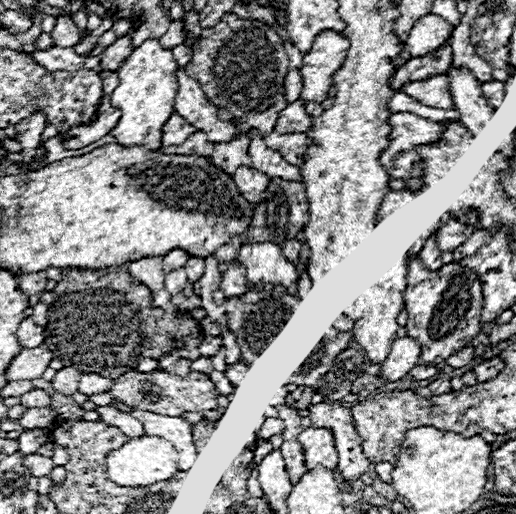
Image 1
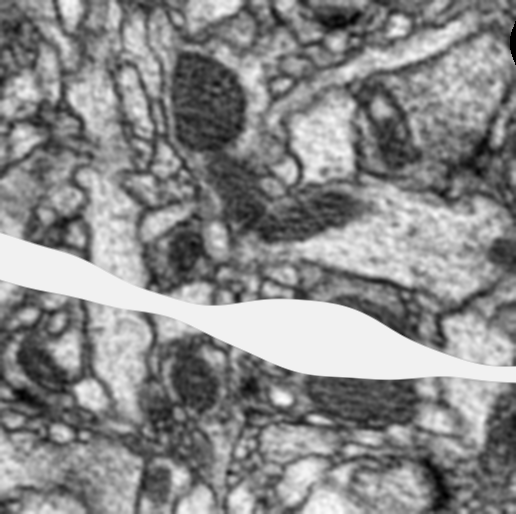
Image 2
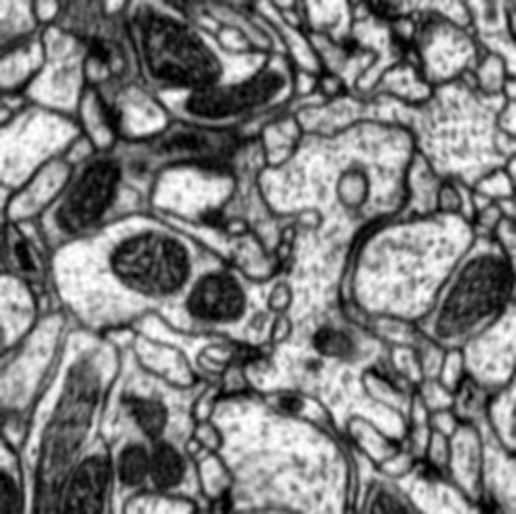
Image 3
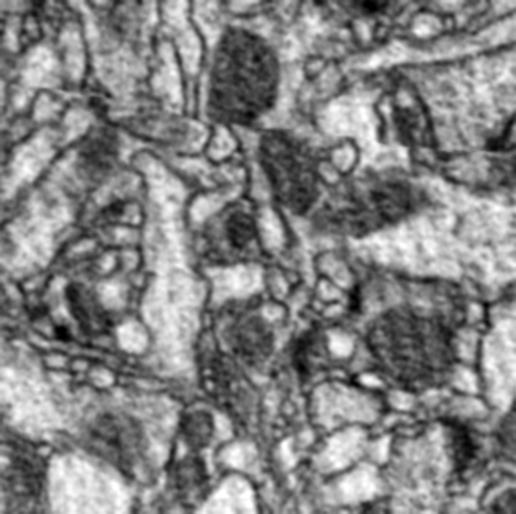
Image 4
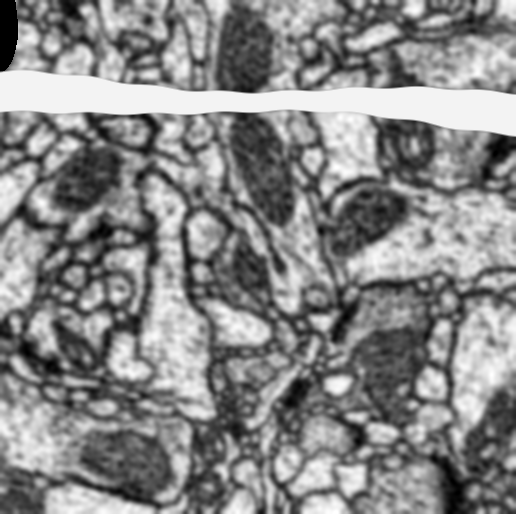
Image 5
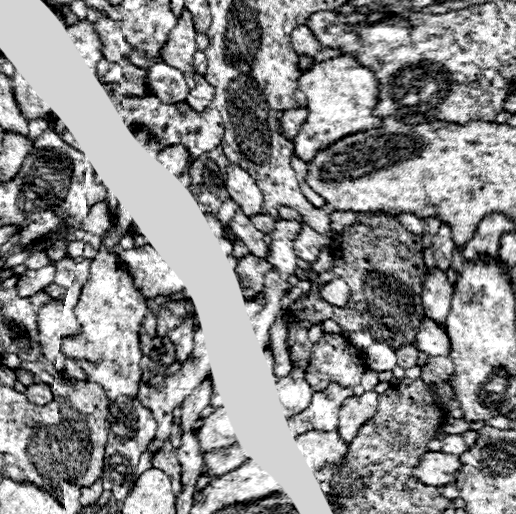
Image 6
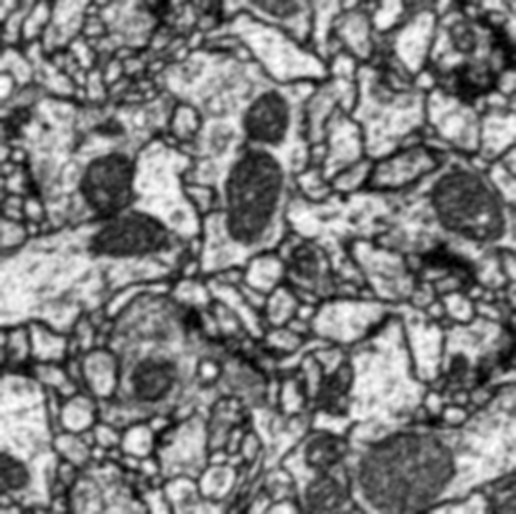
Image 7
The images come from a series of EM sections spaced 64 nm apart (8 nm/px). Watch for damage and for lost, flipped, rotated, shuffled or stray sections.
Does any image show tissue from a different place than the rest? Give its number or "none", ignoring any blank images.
3

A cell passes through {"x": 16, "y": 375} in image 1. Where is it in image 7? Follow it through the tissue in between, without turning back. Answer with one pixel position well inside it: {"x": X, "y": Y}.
{"x": 79, "y": 412}

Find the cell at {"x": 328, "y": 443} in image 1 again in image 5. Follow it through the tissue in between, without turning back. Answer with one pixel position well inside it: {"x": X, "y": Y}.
{"x": 245, "y": 471}

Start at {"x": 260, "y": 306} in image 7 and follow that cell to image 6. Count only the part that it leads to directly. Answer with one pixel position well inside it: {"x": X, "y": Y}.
{"x": 264, "y": 224}

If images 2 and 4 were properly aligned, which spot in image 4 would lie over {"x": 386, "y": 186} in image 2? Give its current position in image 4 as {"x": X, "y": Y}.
{"x": 435, "y": 175}

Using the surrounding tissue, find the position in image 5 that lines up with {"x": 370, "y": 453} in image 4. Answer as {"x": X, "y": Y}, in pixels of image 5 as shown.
{"x": 345, "y": 479}

